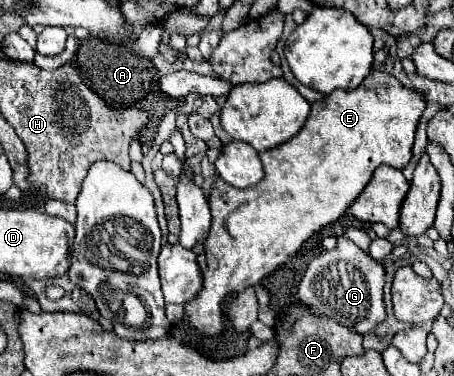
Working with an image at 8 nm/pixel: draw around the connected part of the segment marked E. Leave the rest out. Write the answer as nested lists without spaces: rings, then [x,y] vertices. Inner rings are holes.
[[[373,70],[359,88],[351,92],[335,90],[317,100],[311,106],[309,120],[297,136],[261,154],[265,170],[261,184],[247,190],[237,190],[221,178],[215,178],[209,200],[211,230],[205,242],[207,270],[203,272],[203,290],[185,306],[189,322],[205,336],[217,336],[223,330],[223,302],[227,294],[241,292],[257,284],[275,268],[279,268],[291,254],[295,254],[301,244],[319,228],[339,220],[359,192],[363,192],[377,166],[387,164],[403,170],[413,158],[411,150],[415,142],[415,130],[425,106],[427,102],[421,92],[401,86],[401,82],[387,72]]]

